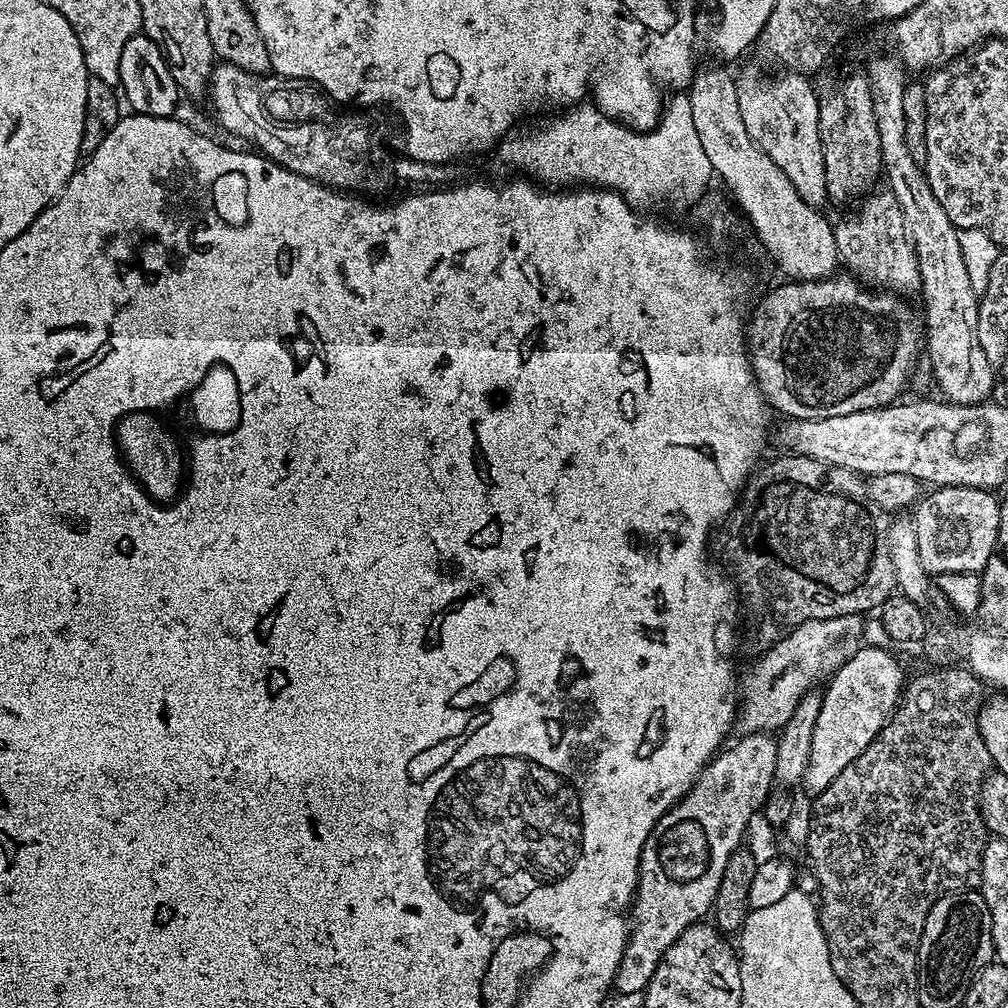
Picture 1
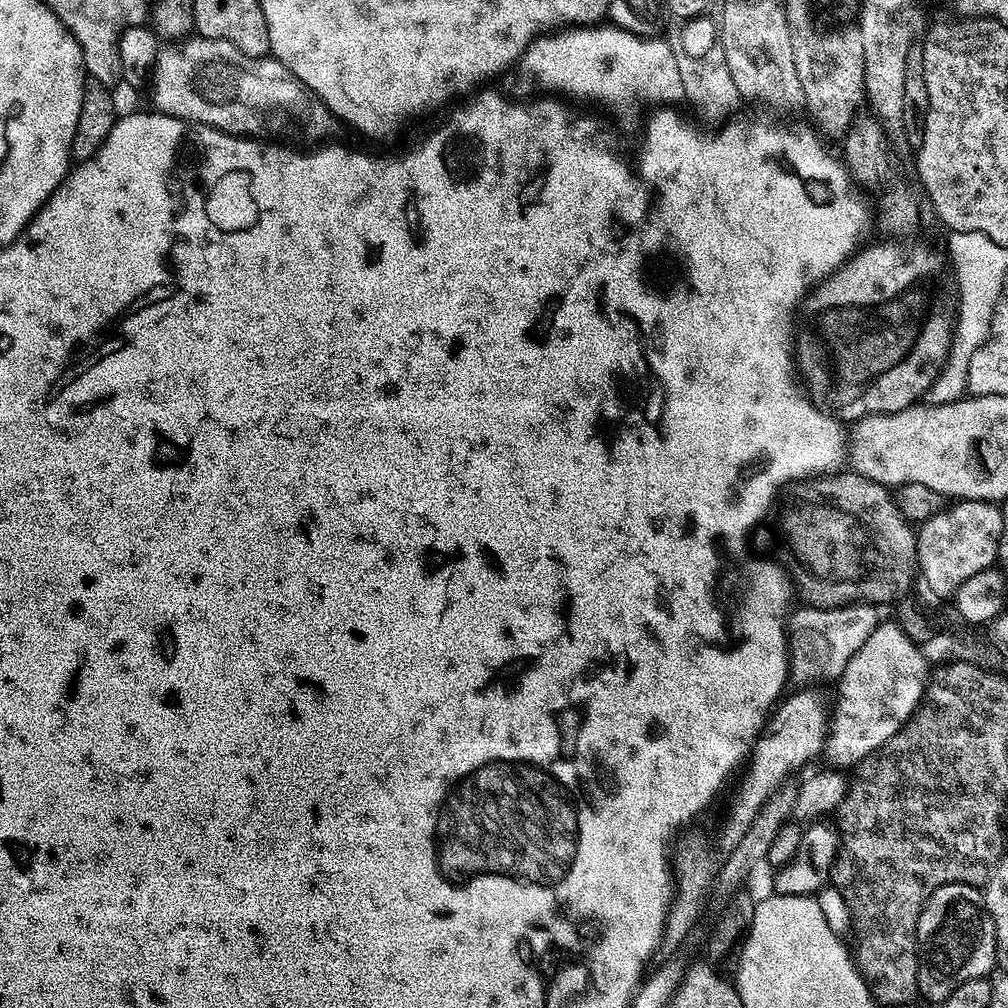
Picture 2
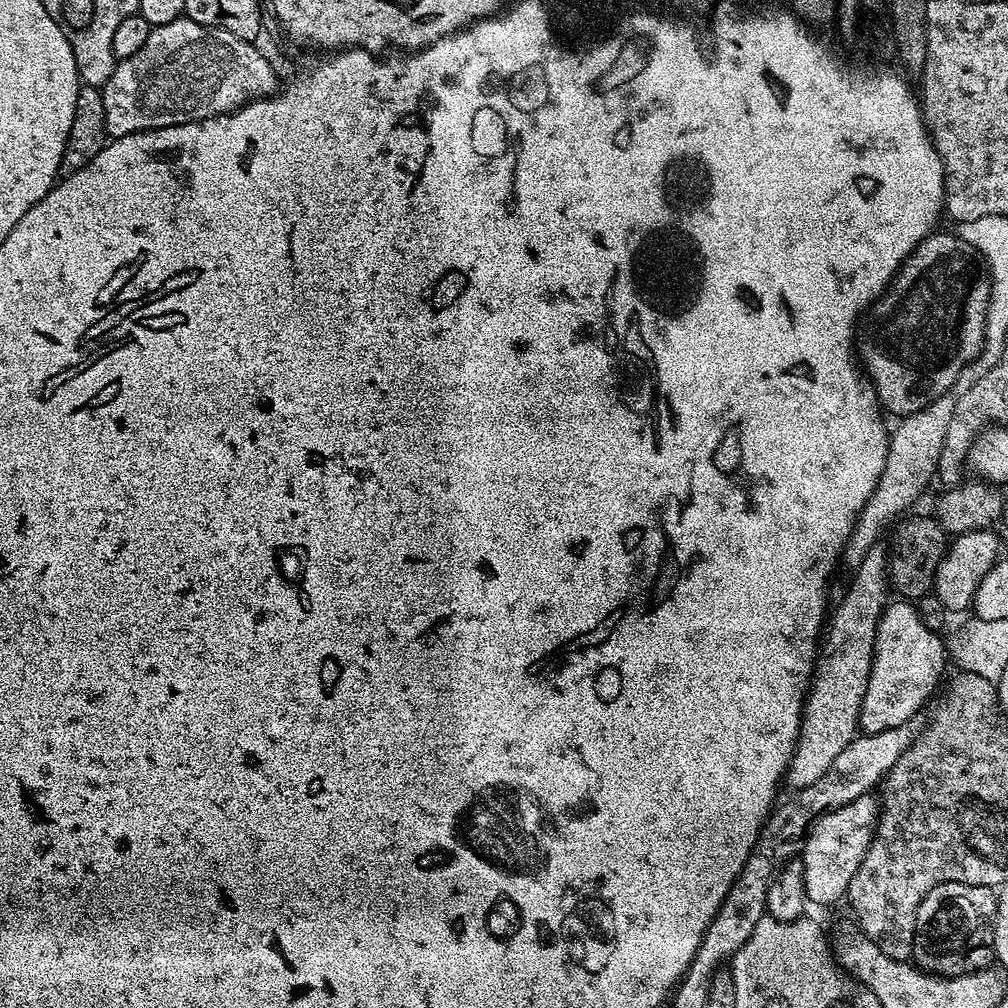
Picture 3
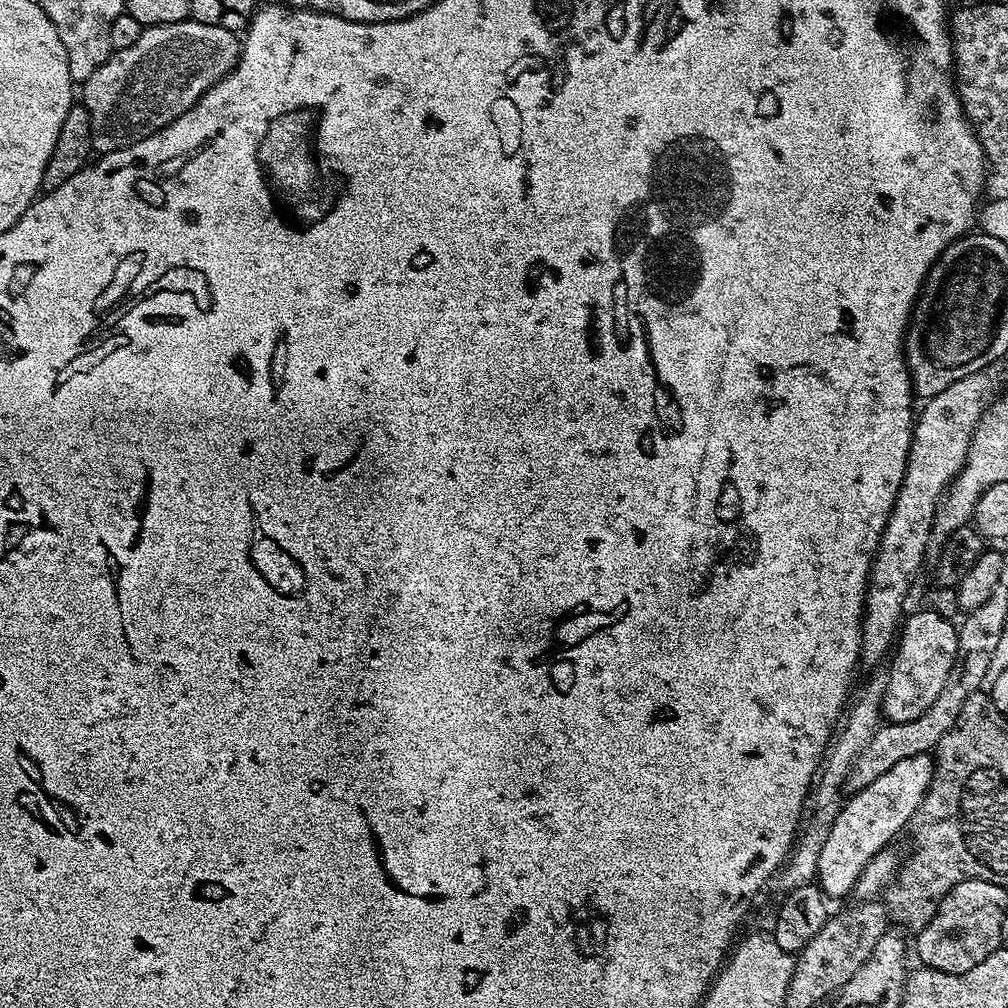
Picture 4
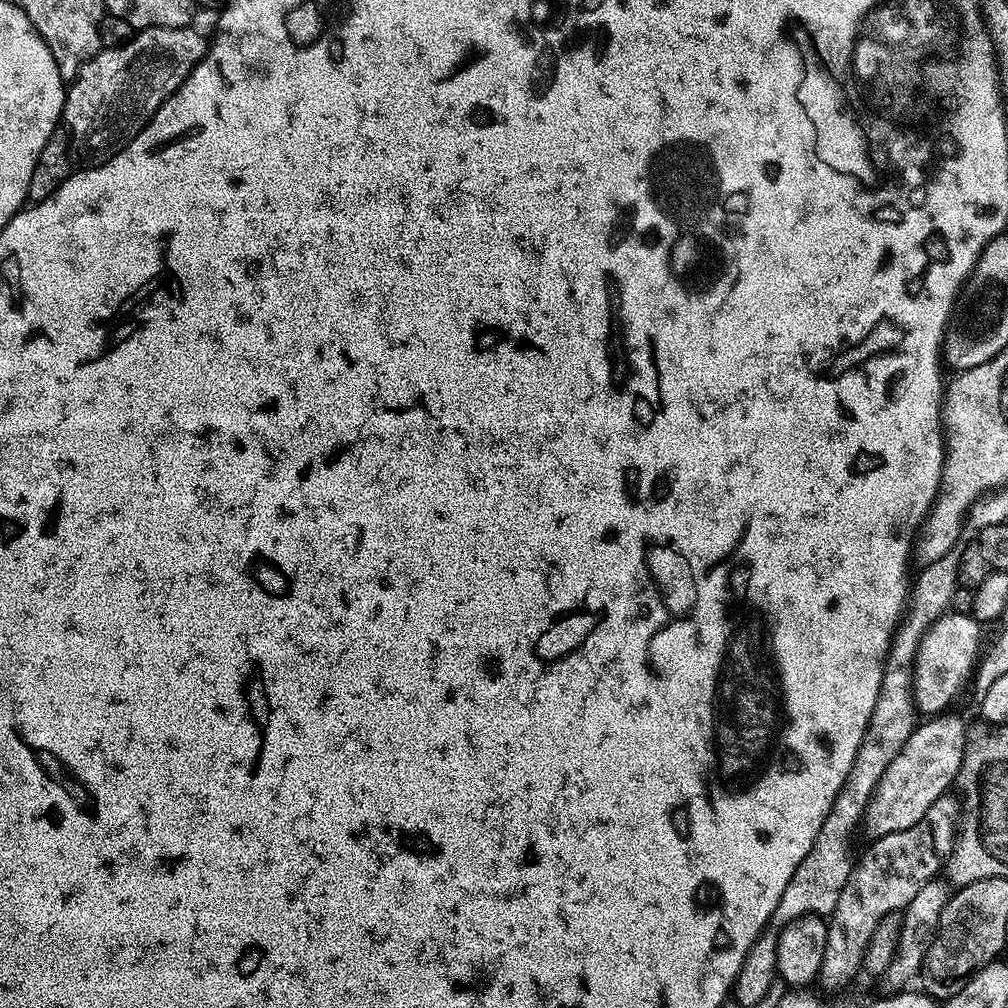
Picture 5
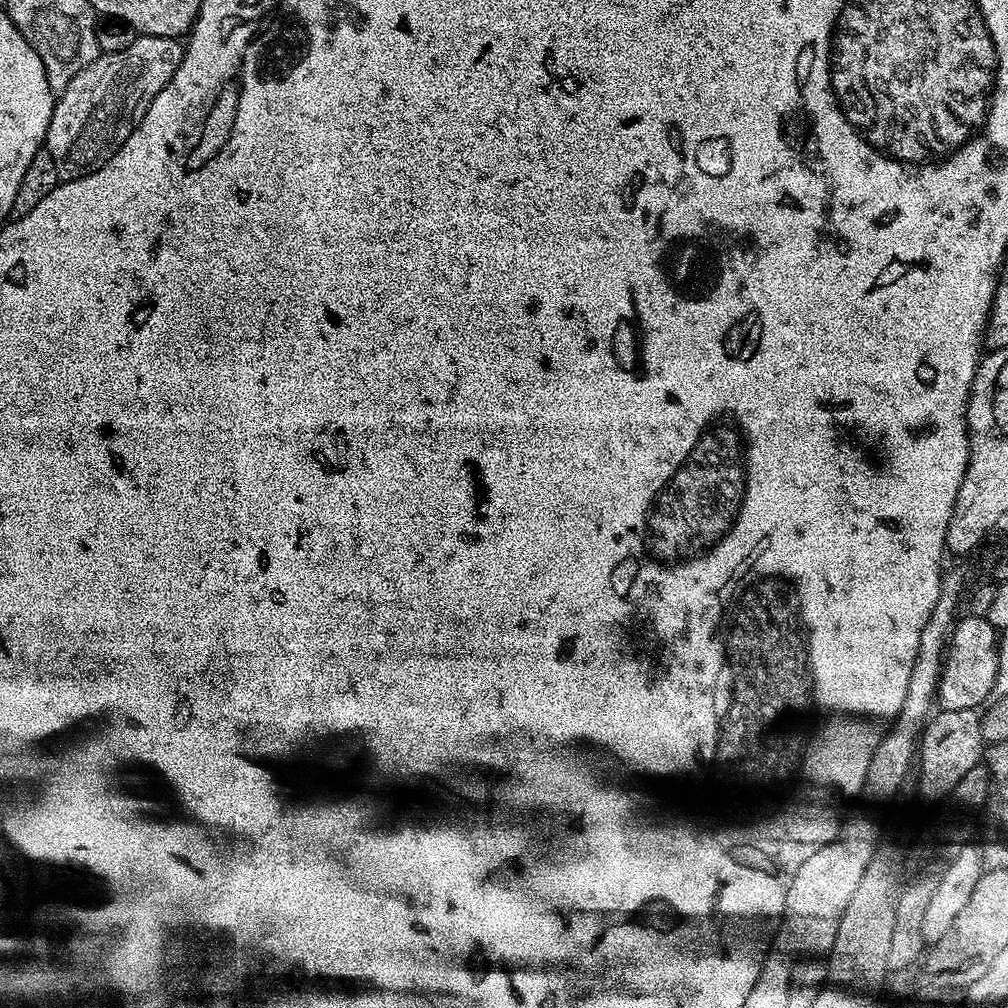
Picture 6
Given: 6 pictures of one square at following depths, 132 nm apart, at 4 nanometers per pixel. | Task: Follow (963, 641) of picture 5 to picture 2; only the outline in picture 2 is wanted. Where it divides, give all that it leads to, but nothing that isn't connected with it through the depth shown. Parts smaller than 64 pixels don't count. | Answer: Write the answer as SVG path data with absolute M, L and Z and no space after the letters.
M882 622L874 630L874 634L870 634L870 638L866 638L866 642L862 642L862 646L858 650L858 654L854 654L854 658L850 658L850 662L846 666L844 673L838 677L838 684L840 684L840 693L836 696L836 704L834 700L834 707L830 712L830 727L828 730L828 738L824 741L823 755L828 756L829 765L835 766L840 770L848 770L853 766L859 765L861 760L872 755L879 748L890 739L891 736L900 728L904 727L906 721L916 713L917 708L920 706L920 701L924 699L924 689L930 679L930 664L929 661L924 659L924 653L921 645L915 644L908 635L900 629L900 625L895 622Z

